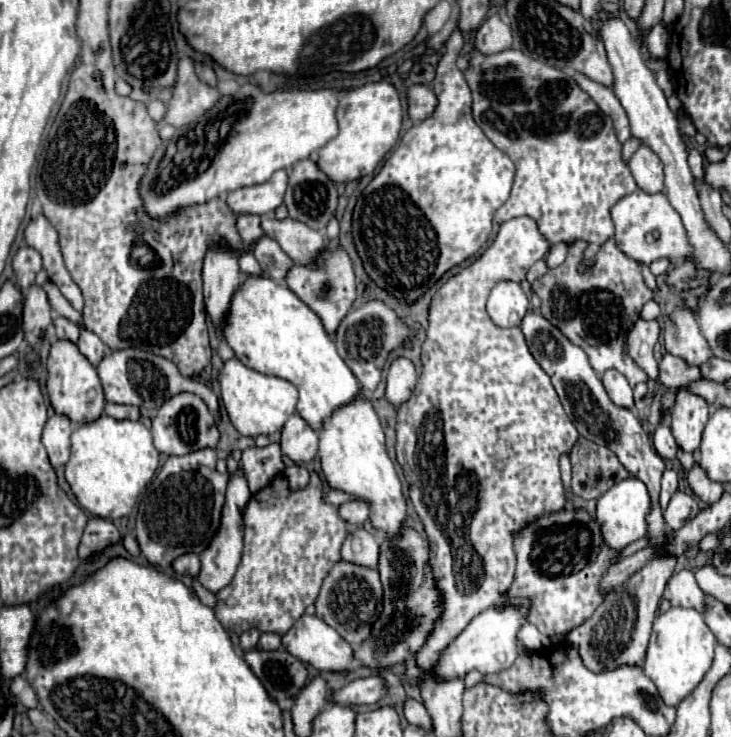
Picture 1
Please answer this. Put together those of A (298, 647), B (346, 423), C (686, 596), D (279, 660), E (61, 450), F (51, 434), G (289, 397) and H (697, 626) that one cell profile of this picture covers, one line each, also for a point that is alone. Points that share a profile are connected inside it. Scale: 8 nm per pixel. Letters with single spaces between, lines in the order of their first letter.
A
B
C
D
E F
G
H

